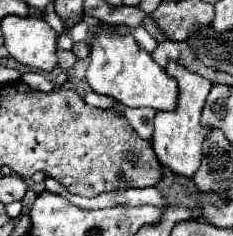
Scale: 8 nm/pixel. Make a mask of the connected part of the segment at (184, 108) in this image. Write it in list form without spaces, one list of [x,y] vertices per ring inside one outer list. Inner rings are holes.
[[[176,62],[168,64],[168,72],[178,82],[178,90],[180,90],[178,108],[174,112],[158,112],[156,114],[154,134],[152,134],[152,150],[154,150],[156,158],[160,160],[160,164],[166,166],[172,174],[192,178],[194,172],[200,168],[202,144],[204,144],[204,140],[210,132],[208,128],[204,128],[200,124],[200,114],[202,114],[204,100],[206,100],[210,88],[212,88],[212,84],[206,78],[182,68]]]

